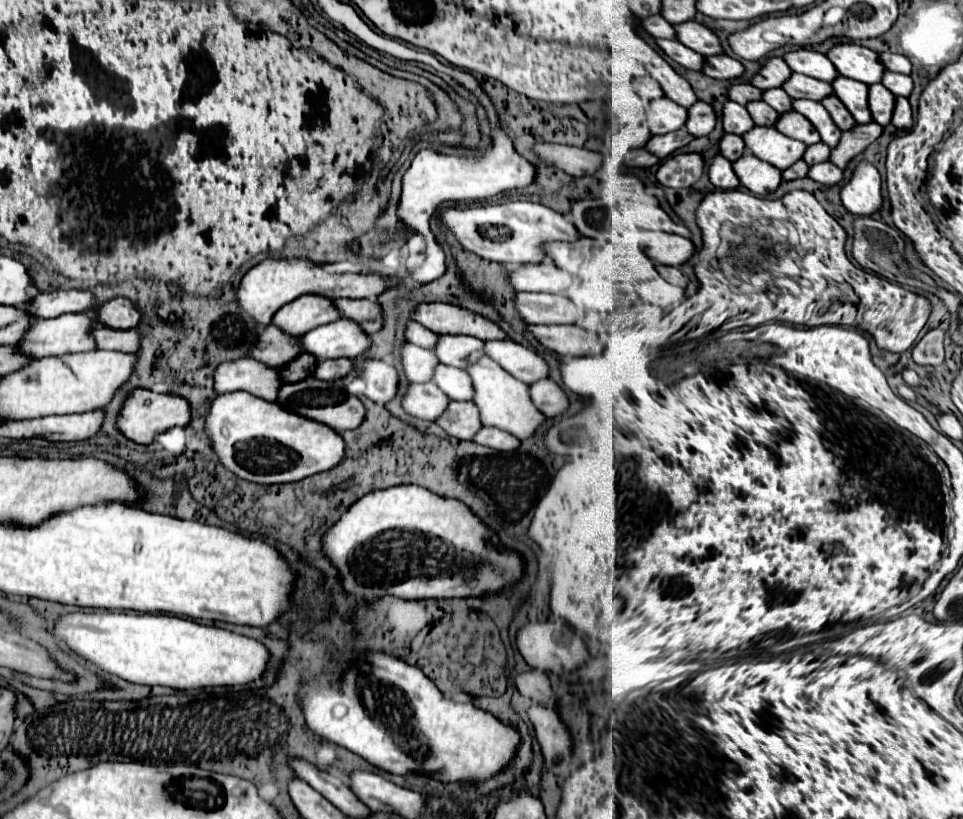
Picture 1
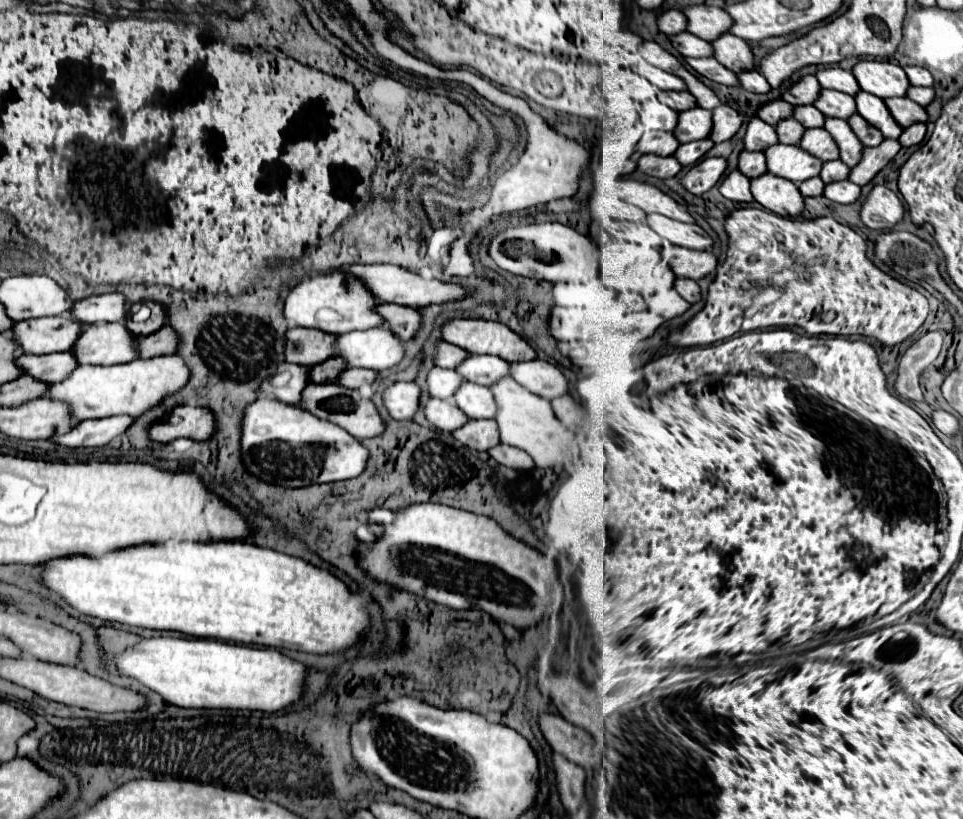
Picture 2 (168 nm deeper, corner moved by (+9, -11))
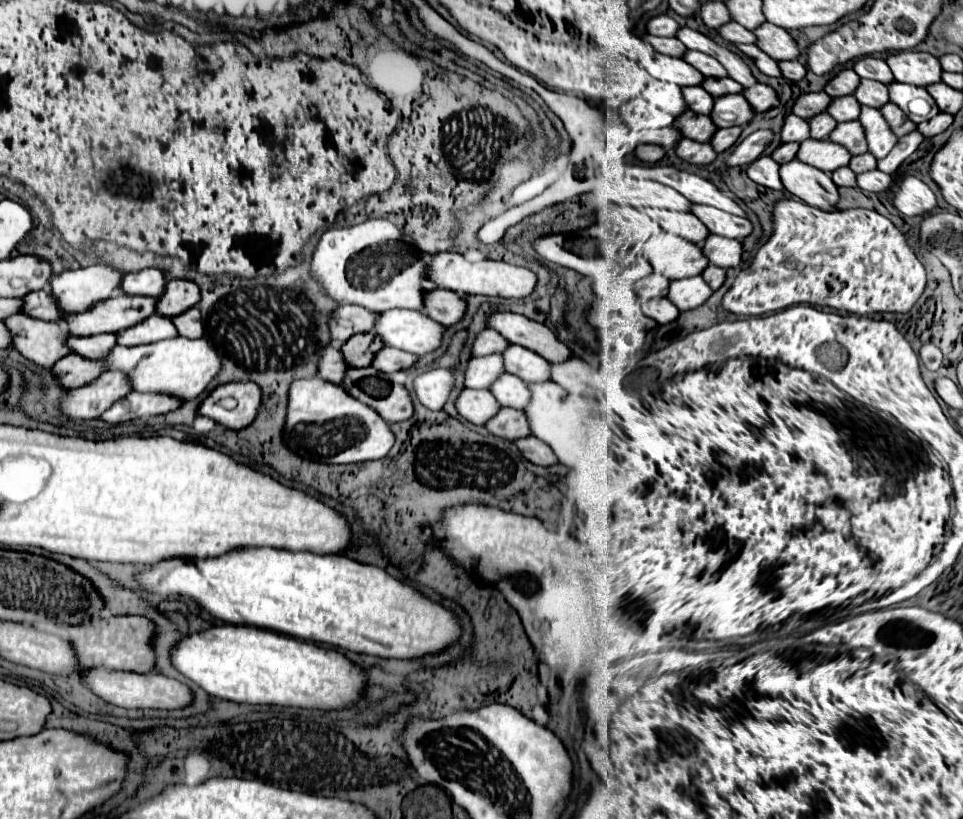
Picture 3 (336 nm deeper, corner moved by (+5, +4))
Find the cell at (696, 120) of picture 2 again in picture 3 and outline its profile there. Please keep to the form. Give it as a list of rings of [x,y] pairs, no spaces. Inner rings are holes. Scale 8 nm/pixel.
[[[725,95],[715,99],[715,107],[711,119],[717,127],[733,127],[733,125],[747,125],[755,117],[753,107],[745,101],[743,95]]]

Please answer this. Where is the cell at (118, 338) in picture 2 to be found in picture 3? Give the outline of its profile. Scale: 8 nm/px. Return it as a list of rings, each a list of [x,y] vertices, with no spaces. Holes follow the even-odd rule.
[[[155,313],[147,317],[143,323],[119,331],[119,345],[147,345],[169,337],[179,337],[173,319]]]

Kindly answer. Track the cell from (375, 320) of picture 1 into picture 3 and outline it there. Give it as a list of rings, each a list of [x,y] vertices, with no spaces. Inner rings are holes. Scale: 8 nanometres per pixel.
[[[433,289],[433,291],[425,293],[423,313],[445,327],[459,323],[465,317],[465,311],[467,311],[467,301],[457,291]]]

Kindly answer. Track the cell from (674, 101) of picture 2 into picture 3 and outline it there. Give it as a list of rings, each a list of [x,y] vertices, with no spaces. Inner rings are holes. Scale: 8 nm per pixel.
[[[707,77],[703,81],[703,89],[707,89],[709,93],[713,93],[713,97],[721,97],[721,95],[729,95],[729,93],[741,93],[745,91],[743,85],[739,85],[737,81],[725,77],[725,79],[715,79],[715,77]]]

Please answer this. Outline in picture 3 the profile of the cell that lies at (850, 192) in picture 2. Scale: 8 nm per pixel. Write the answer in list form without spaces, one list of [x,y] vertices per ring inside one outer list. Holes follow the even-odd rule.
[[[867,171],[867,173],[857,175],[857,183],[865,191],[881,193],[881,191],[889,191],[895,185],[895,179],[893,179],[893,175],[887,175],[881,171]]]

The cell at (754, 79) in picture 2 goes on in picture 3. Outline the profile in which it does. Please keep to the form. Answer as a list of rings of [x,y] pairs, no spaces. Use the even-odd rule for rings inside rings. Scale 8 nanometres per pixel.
[[[781,61],[781,71],[783,71],[783,77],[785,79],[791,79],[791,81],[801,81],[805,75],[807,75],[807,67],[801,63],[801,61]]]

